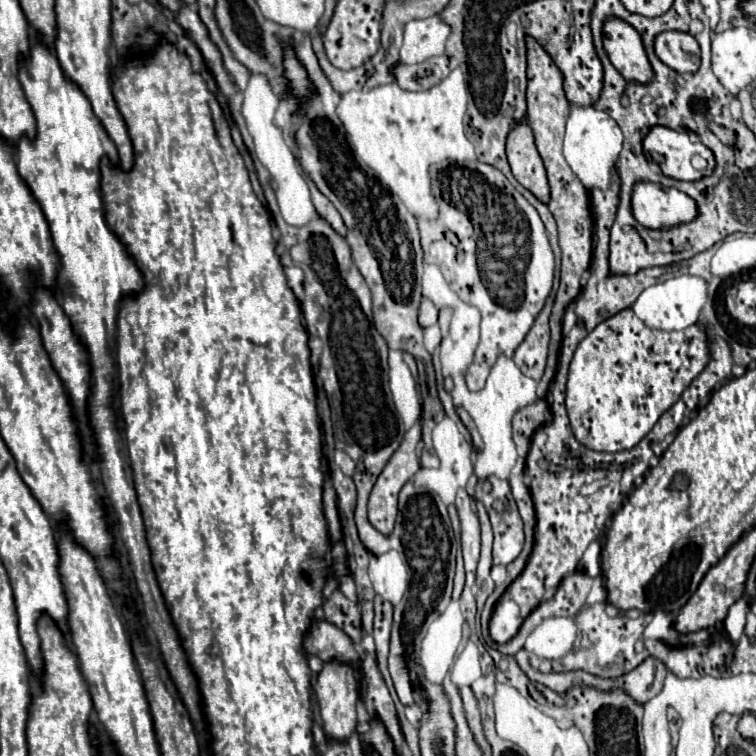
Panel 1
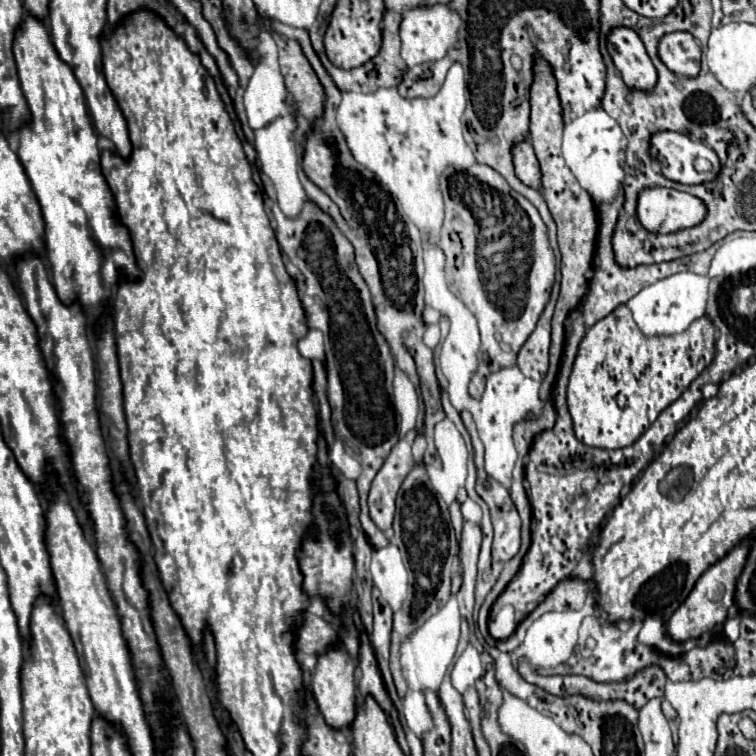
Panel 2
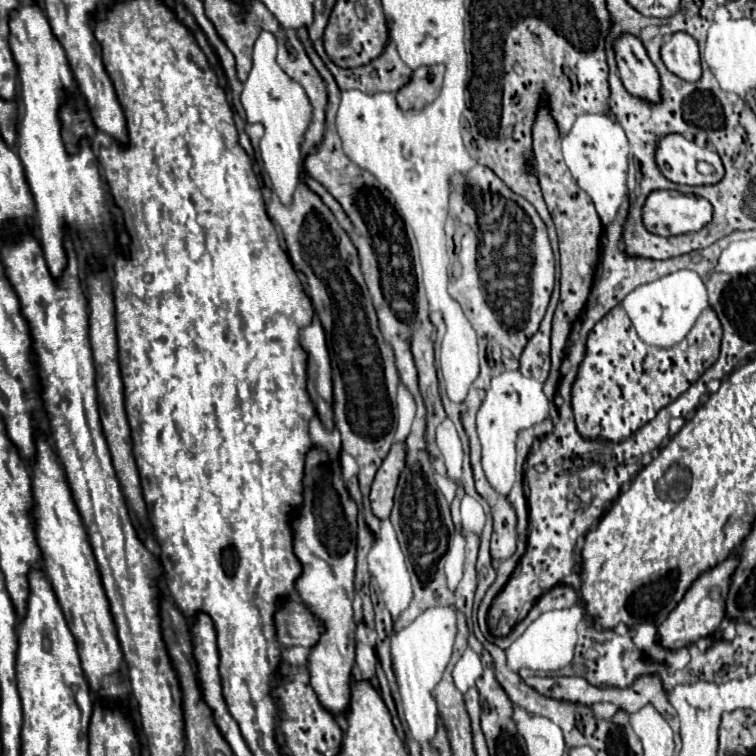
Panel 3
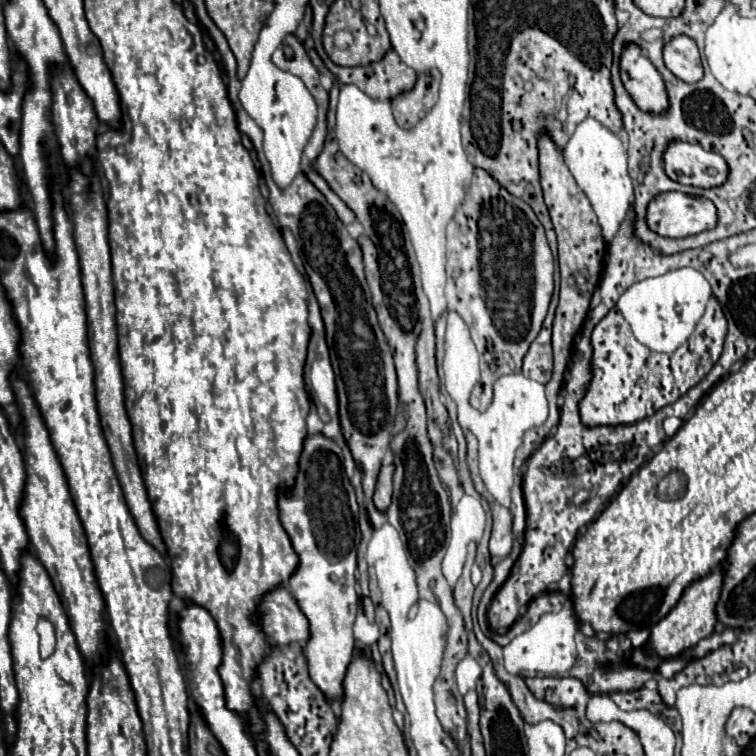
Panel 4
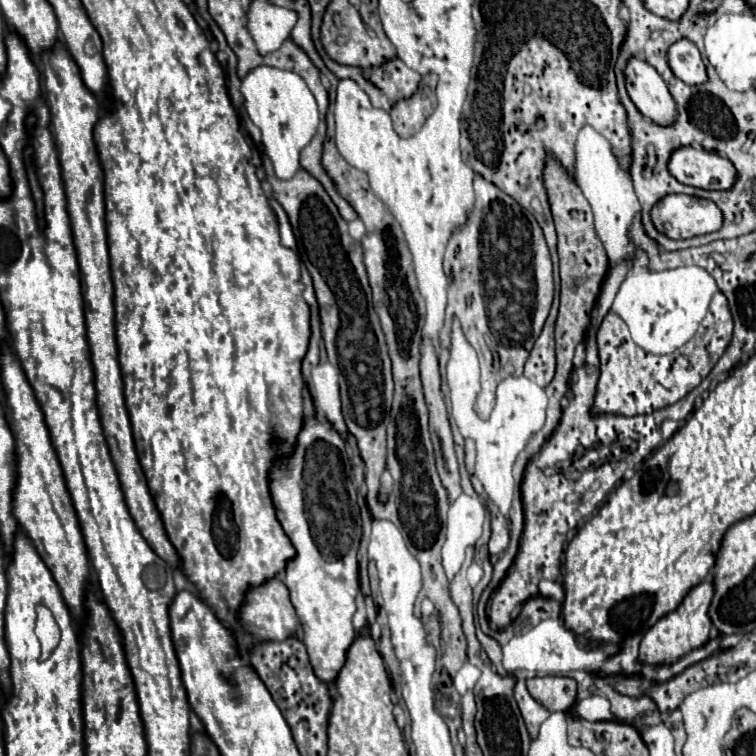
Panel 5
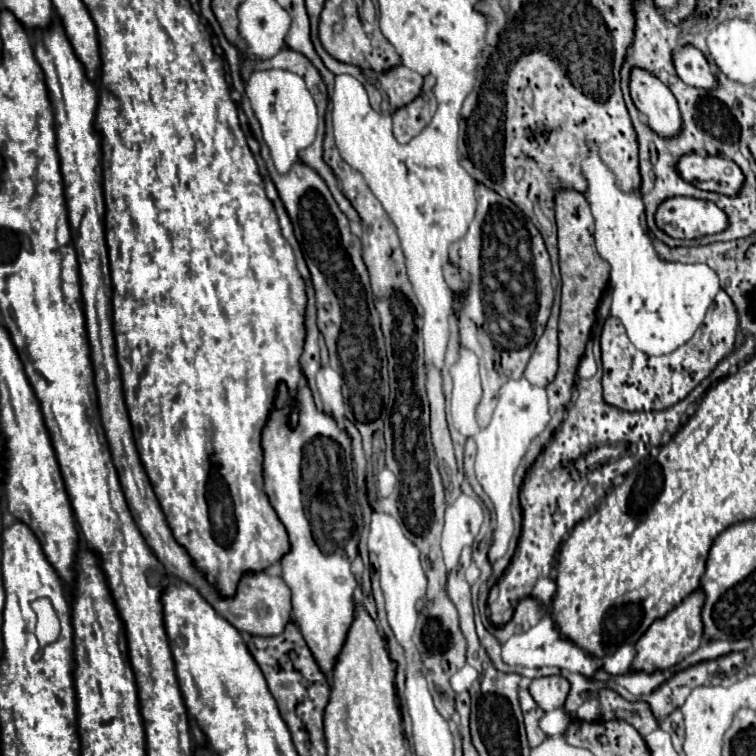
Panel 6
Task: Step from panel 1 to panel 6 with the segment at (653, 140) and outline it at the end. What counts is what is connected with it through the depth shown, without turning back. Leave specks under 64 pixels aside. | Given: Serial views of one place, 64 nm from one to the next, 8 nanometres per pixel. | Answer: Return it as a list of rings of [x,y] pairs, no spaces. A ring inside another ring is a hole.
[[[698,152],[680,156],[676,162],[676,172],[682,176],[682,180],[700,190],[710,190],[726,196],[734,196],[744,182],[740,168],[732,160],[708,154],[702,156]]]

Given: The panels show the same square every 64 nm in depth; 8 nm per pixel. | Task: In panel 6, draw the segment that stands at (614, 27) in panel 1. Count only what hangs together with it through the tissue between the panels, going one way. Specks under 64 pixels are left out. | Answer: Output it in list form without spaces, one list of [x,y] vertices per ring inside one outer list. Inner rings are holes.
[[[632,68],[630,96],[636,108],[648,116],[648,124],[660,136],[674,136],[680,130],[680,110],[670,88],[656,74]]]

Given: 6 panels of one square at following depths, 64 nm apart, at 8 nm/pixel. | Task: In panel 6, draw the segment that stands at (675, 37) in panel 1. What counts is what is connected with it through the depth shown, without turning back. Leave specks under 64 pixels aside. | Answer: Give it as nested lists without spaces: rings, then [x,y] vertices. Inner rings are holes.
[[[680,46],[674,50],[674,68],[682,82],[694,88],[714,88],[718,82],[710,70],[710,64],[706,62],[704,54],[696,46]]]

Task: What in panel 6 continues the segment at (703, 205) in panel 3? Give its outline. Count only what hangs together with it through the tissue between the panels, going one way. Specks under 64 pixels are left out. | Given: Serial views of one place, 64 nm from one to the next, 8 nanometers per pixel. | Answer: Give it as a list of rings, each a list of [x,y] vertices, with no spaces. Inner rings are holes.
[[[674,196],[656,210],[656,226],[672,238],[700,238],[722,232],[728,224],[726,214],[708,200]]]

